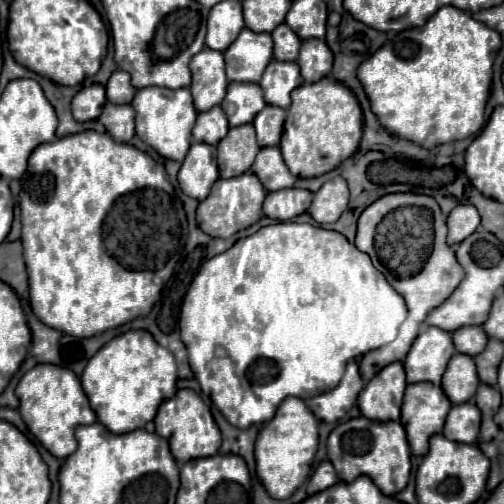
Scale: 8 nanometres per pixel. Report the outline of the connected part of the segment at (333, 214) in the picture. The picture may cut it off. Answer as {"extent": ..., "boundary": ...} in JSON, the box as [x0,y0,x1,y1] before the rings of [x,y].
{"extent":[310,177,348,223],"boundary":[[[334,177],[326,181],[320,191],[314,193],[314,201],[310,205],[310,215],[316,223],[334,223],[348,207],[348,185],[342,177]]]}

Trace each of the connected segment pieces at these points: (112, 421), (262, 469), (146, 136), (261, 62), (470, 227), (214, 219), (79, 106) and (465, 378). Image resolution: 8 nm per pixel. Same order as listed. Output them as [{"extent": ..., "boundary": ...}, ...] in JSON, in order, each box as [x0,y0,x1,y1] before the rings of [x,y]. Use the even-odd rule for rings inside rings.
[{"extent":[80,329,176,433],"boundary":[[[130,329],[112,341],[108,341],[86,365],[80,381],[82,387],[90,399],[92,409],[96,411],[96,417],[100,423],[106,423],[110,431],[122,433],[122,431],[134,431],[138,427],[144,427],[148,421],[154,419],[158,405],[166,399],[170,399],[176,393],[176,359],[174,355],[156,343],[150,331],[144,329]]]},{"extent":[256,397,318,499],"boundary":[[[298,397],[286,399],[286,403],[282,403],[282,407],[278,407],[274,419],[270,419],[264,425],[264,429],[260,431],[260,435],[256,439],[256,473],[258,473],[260,481],[264,483],[266,491],[274,499],[288,499],[306,481],[306,477],[312,469],[316,449],[318,449],[318,419],[312,415],[312,411],[304,405],[302,399],[298,399]]]},{"extent":[132,87,198,161],"boundary":[[[144,87],[136,93],[132,107],[136,109],[136,135],[154,147],[162,157],[182,161],[190,149],[192,127],[198,115],[194,109],[192,93],[186,87],[176,91],[166,87]]]},{"extent":[224,29,272,83],"boundary":[[[242,29],[238,39],[224,51],[226,77],[230,81],[258,83],[266,63],[272,59],[272,39],[270,33],[254,33]]]},{"extent":[448,205,480,245],"boundary":[[[458,205],[448,215],[448,229],[450,229],[448,243],[456,245],[456,243],[464,241],[466,237],[470,237],[476,231],[478,225],[480,225],[478,209],[474,205]]]},{"extent":[196,171,266,239],"boundary":[[[246,171],[232,179],[218,179],[210,195],[204,201],[200,201],[196,211],[196,221],[200,229],[210,237],[224,237],[224,239],[232,237],[234,233],[254,225],[260,219],[264,197],[266,197],[266,189],[252,171]]]},{"extent":[72,85,106,121],"boundary":[[[90,85],[90,87],[84,87],[80,89],[74,99],[72,99],[72,115],[74,119],[78,121],[92,121],[100,115],[102,107],[106,103],[106,91],[104,91],[104,85]]]},{"extent":[442,353,478,403],"boundary":[[[456,353],[454,359],[450,359],[450,367],[446,369],[446,375],[442,377],[442,389],[448,395],[452,403],[466,403],[474,397],[474,391],[478,389],[478,373],[474,357]]]}]

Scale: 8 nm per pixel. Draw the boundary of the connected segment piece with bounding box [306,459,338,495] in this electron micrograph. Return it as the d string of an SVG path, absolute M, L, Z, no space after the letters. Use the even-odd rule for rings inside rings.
M326 459L326 461L322 461L322 463L316 467L314 475L312 475L310 481L308 481L308 489L306 489L306 491L308 491L308 495L314 495L314 493L318 493L318 491L324 491L324 489L332 487L336 481L338 481L336 471L334 471L332 463Z

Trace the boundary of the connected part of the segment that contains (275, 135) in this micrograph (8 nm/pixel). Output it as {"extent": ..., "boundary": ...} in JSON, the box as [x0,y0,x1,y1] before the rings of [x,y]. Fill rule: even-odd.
{"extent":[254,105,286,147],"boundary":[[[266,105],[254,119],[256,135],[258,135],[258,145],[268,147],[268,145],[278,145],[282,137],[282,125],[286,119],[286,111],[276,105]]]}

